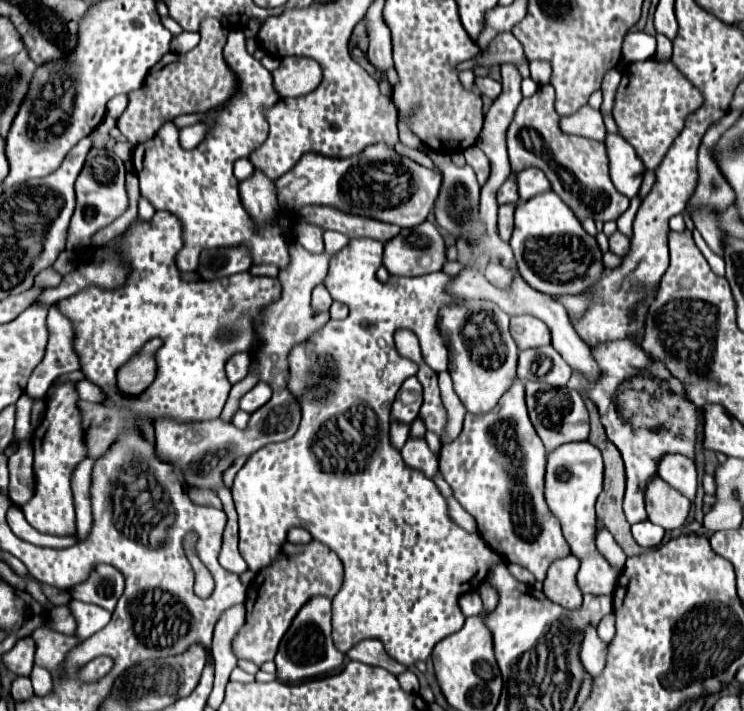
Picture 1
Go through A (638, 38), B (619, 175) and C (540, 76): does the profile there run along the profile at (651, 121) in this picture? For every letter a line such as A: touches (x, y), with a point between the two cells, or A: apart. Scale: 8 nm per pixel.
A: touches (639, 60)
B: touches (633, 149)
C: apart

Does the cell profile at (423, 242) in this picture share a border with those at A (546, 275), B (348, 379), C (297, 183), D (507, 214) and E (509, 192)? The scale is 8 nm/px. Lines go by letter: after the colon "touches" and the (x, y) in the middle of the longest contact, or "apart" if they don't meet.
A: apart
B: touches (416, 276)
C: touches (415, 225)
D: apart
E: apart

